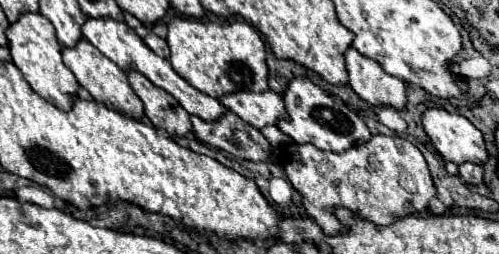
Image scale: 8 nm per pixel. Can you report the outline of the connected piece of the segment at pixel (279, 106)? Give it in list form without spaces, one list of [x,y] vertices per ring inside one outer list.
[[[239,91],[225,95],[219,101],[255,129],[261,129],[265,125],[277,125],[277,121],[285,117],[285,101],[275,91]]]

